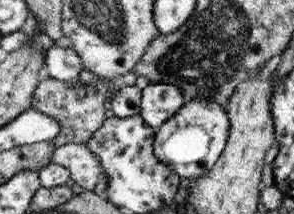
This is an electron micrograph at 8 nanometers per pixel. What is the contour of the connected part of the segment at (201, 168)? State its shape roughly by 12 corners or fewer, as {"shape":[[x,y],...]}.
{"shape":[[193,98],[156,128],[154,154],[203,177],[226,147],[226,106]]}

